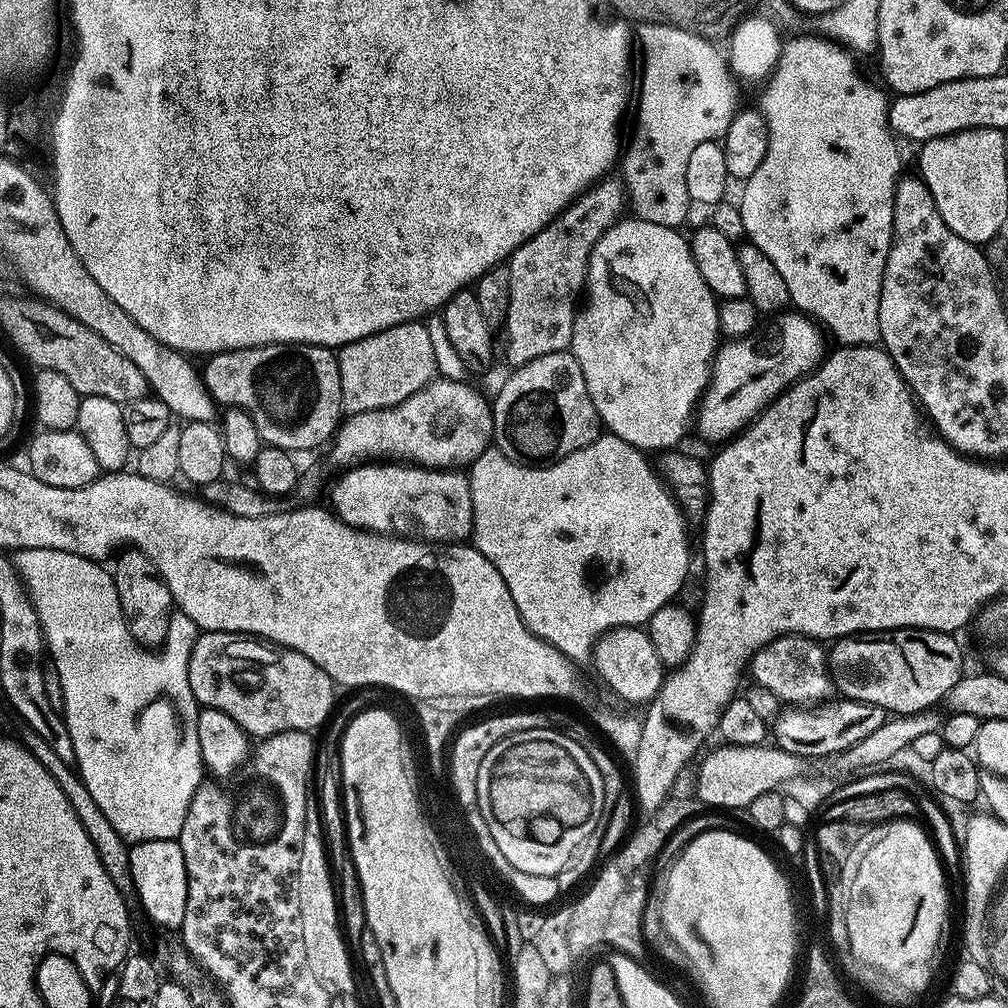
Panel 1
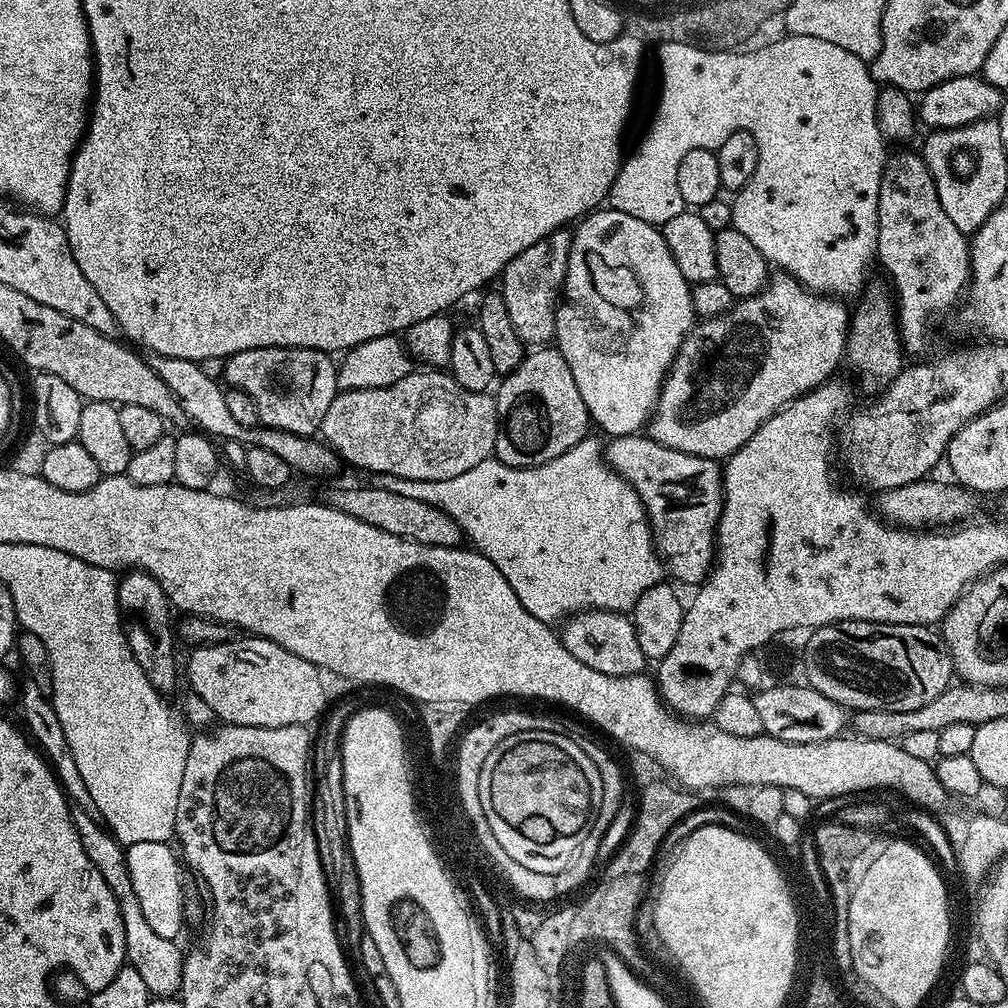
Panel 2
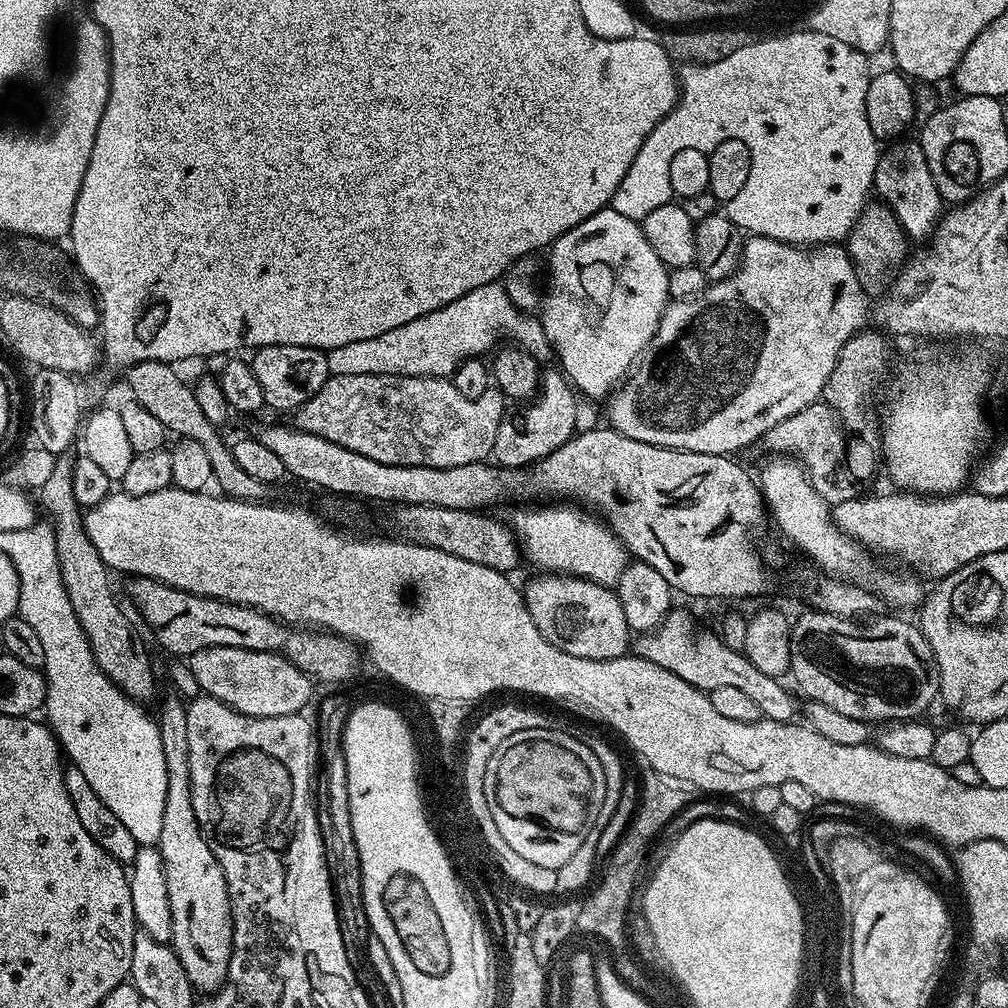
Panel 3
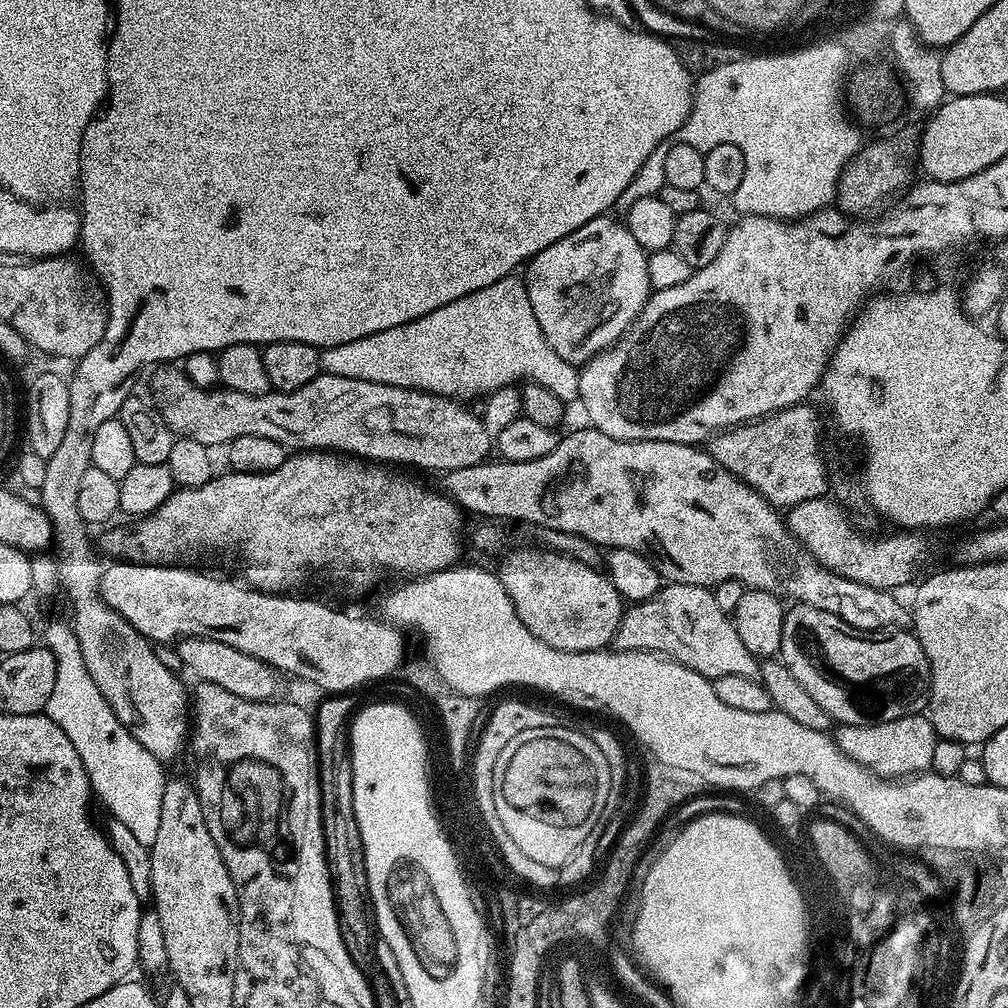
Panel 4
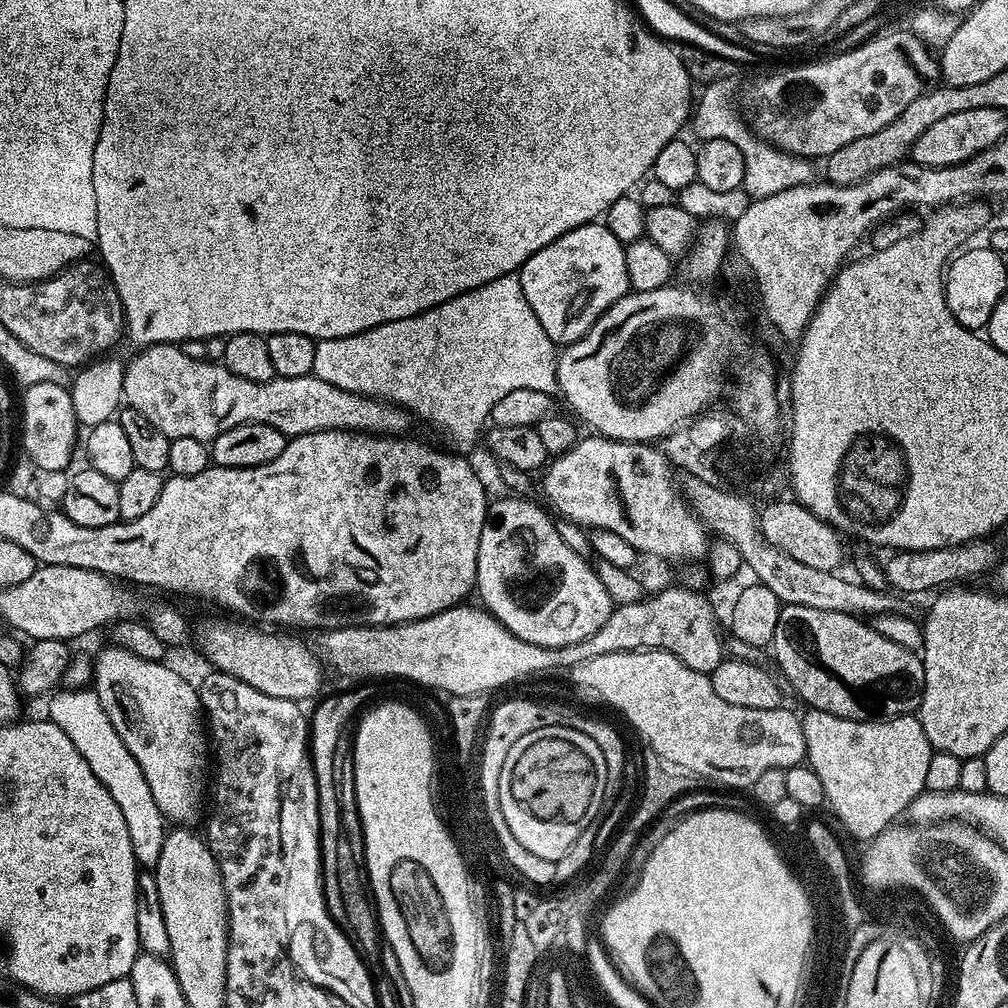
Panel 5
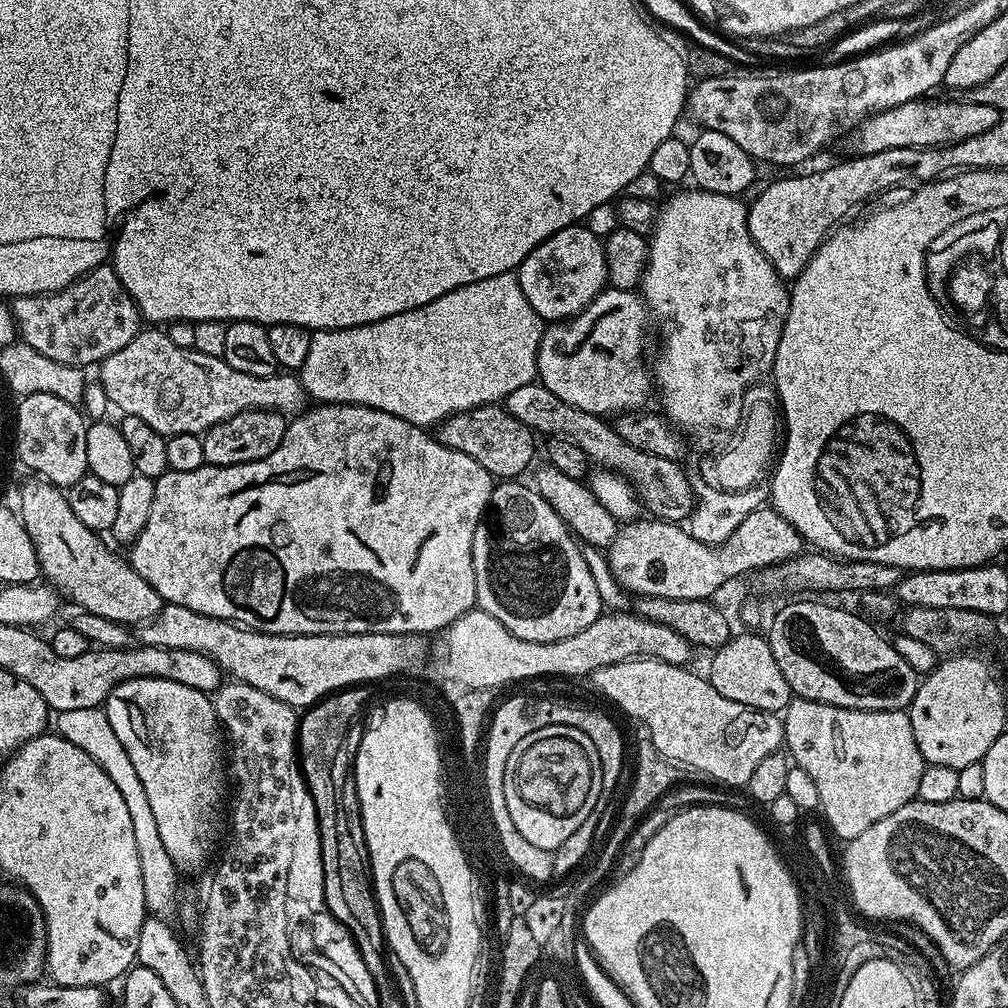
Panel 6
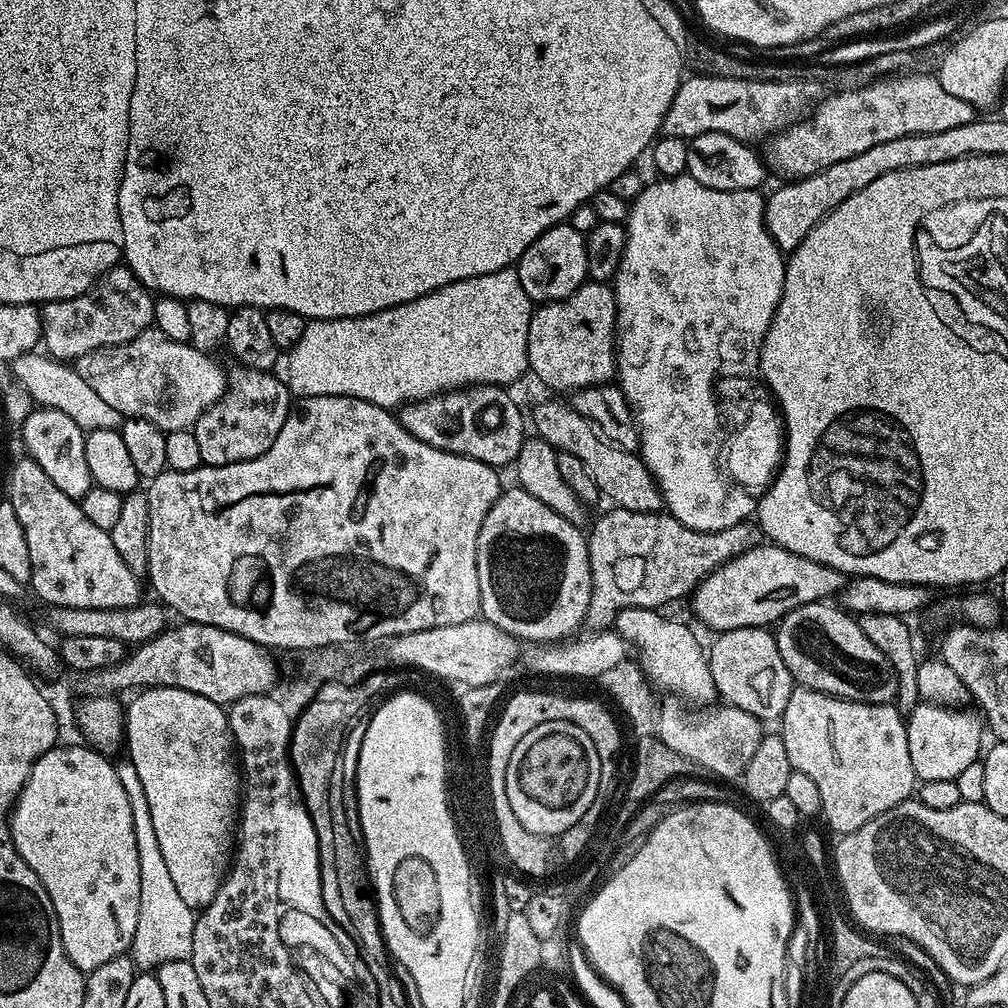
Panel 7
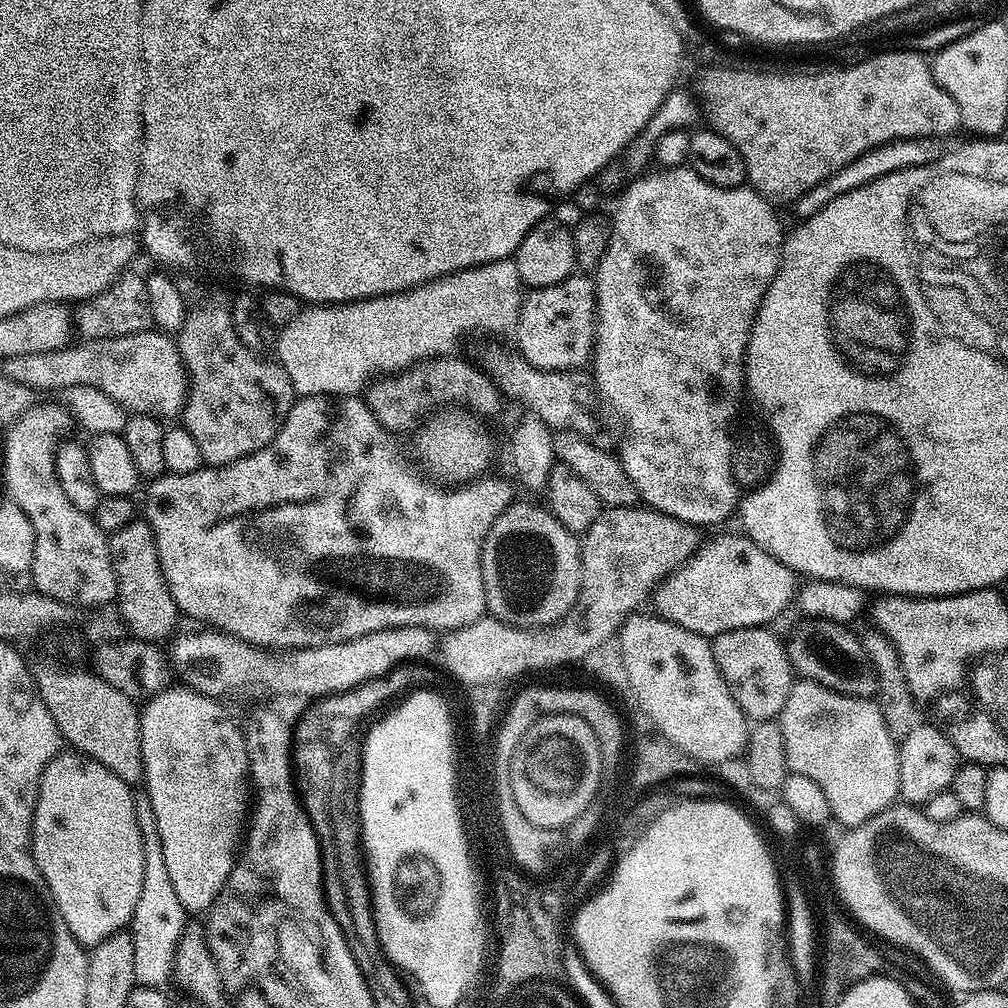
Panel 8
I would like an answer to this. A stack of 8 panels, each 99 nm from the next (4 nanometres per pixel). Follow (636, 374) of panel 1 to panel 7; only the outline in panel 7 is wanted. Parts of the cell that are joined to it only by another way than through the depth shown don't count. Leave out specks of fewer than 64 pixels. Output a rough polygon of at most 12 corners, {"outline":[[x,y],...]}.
{"outline":[[555,224],[514,267],[533,302],[588,280],[585,233]]}

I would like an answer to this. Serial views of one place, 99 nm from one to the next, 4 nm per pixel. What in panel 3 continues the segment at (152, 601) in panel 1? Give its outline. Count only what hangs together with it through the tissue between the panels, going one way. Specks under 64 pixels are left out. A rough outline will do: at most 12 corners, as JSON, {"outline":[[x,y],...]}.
{"outline":[[186,704],[160,708],[159,850],[171,948],[195,991],[227,981],[232,907],[190,790]]}

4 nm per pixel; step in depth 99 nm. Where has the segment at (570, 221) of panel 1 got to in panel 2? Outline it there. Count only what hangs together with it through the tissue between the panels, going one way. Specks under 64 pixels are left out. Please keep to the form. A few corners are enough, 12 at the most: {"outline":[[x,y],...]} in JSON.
{"outline":[[571,231],[504,268],[502,295],[525,345],[556,335]]}

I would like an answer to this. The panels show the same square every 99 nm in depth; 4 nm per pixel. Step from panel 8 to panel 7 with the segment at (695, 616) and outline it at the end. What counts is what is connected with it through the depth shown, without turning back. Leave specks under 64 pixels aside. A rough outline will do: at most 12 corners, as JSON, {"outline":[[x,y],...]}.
{"outline":[[771,542],[690,597],[713,633],[775,625],[843,593],[843,572]]}

